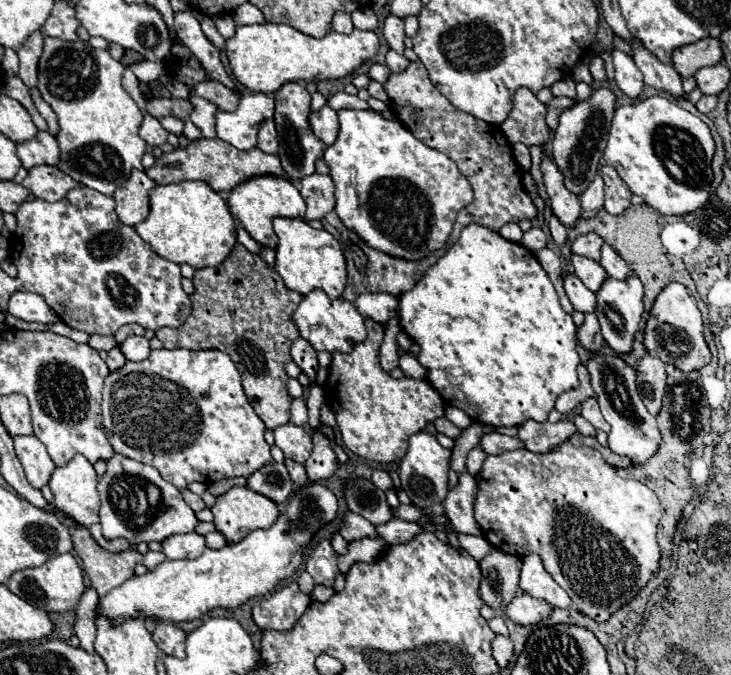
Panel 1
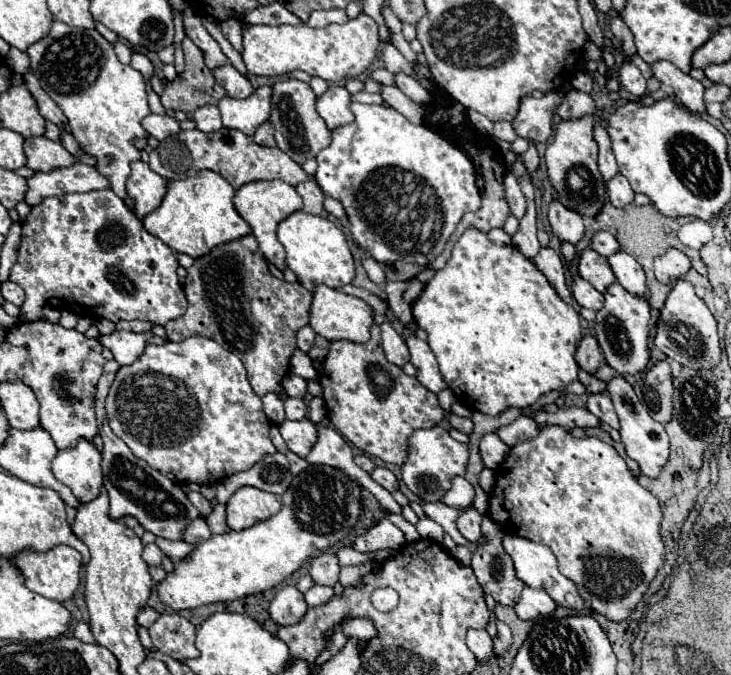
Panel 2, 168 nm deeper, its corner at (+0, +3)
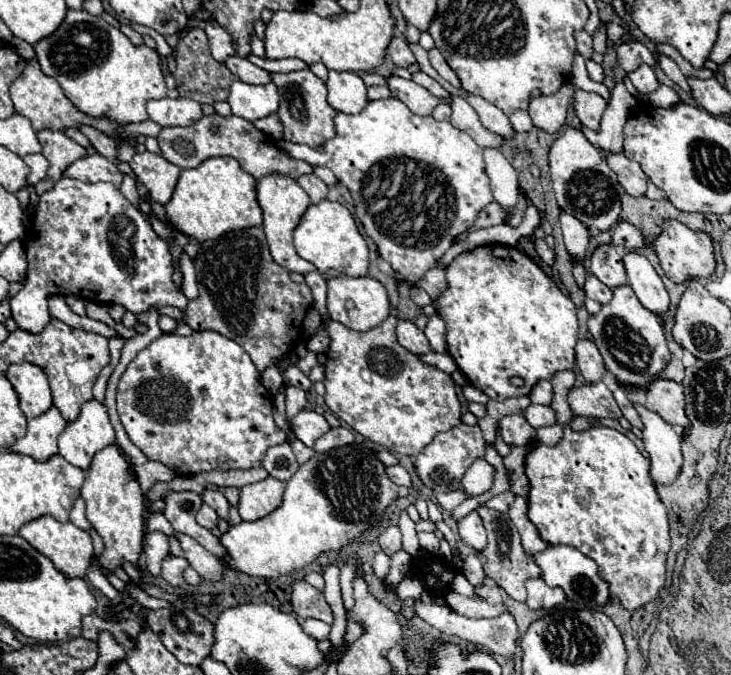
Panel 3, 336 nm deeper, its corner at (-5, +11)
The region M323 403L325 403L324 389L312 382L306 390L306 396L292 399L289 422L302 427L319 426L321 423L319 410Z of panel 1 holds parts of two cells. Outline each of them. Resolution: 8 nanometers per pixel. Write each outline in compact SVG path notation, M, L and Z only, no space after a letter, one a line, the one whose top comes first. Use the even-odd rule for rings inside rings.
M312 382L306 390L305 401L308 408L308 426L319 426L321 423L319 410L323 406L323 403L325 403L324 389L321 388L321 385Z
M306 396L292 399L290 408L291 418L289 422L292 422L292 424L296 424L296 426L308 426L309 417L305 399Z

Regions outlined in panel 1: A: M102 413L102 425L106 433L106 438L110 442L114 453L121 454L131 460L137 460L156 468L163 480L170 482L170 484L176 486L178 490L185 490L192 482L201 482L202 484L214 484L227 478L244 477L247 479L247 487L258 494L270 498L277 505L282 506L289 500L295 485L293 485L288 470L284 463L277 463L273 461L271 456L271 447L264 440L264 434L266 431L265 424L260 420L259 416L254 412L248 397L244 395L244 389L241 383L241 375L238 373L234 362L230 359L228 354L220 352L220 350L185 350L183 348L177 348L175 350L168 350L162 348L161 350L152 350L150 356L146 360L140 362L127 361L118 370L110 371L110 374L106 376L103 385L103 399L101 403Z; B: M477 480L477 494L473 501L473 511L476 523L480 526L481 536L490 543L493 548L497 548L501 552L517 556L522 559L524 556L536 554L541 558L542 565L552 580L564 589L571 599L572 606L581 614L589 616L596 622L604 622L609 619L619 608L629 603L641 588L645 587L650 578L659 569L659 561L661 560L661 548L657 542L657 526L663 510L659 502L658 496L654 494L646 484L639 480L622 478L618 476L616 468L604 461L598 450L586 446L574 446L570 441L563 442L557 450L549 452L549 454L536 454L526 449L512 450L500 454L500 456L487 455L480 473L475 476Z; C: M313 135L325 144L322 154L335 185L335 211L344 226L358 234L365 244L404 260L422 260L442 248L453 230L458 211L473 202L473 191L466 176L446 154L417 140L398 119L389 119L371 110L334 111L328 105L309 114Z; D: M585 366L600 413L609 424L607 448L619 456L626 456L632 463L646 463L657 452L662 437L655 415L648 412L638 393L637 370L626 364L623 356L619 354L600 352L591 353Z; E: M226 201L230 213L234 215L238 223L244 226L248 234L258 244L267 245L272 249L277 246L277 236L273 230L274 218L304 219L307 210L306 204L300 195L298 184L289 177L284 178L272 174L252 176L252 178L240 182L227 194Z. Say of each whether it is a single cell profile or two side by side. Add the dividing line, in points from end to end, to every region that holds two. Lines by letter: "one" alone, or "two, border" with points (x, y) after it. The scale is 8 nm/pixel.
A: two, border (273, 461), (256, 469), (246, 478)
B: one
C: two, border (337, 111), (337, 135), (333, 142), (325, 147)
D: one
E: one

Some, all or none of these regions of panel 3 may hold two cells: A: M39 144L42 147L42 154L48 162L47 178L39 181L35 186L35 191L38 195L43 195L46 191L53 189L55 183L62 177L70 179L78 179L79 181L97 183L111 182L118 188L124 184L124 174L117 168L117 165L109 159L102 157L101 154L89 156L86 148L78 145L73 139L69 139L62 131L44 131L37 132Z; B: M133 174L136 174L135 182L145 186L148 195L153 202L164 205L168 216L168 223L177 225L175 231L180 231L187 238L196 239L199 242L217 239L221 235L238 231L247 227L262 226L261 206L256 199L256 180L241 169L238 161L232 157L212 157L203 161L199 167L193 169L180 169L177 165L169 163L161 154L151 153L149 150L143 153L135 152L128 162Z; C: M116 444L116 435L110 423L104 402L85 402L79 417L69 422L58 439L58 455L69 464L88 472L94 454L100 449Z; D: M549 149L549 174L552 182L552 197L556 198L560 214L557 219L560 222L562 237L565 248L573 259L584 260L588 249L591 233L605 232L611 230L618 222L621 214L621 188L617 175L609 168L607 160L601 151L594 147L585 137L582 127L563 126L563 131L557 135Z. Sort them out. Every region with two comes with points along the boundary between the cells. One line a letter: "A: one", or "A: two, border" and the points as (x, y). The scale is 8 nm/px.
A: two, border (87, 155), (77, 158), (61, 174), (62, 176)
B: two, border (182, 170), (178, 174), (172, 194), (164, 206)
C: one
D: two, border (560, 210), (562, 209), (572, 214), (591, 232)

